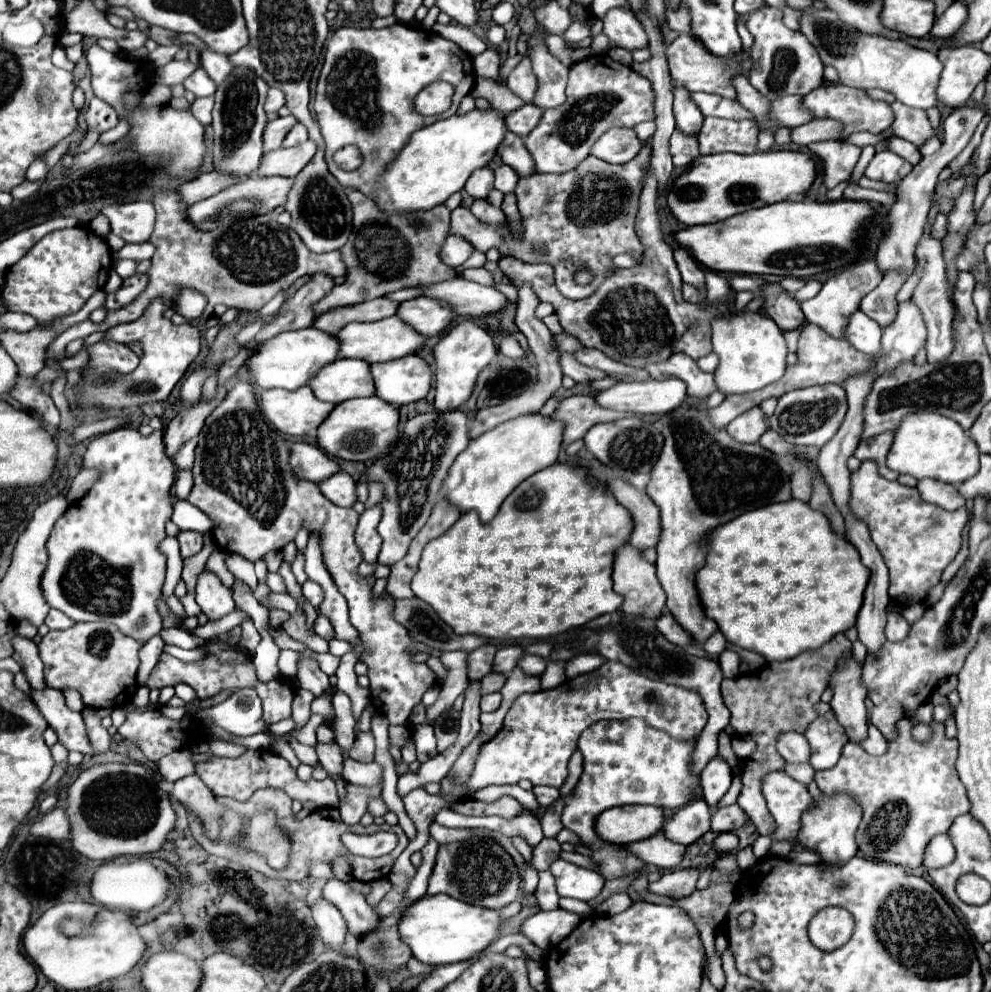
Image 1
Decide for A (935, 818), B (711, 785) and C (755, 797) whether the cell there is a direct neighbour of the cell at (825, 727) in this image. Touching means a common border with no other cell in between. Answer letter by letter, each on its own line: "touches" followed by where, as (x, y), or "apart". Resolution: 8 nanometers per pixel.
A: touches (836, 761)
B: apart
C: touches (809, 725)

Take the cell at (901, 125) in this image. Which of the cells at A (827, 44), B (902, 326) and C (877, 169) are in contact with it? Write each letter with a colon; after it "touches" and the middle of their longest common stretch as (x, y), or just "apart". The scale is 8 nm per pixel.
A: touches (910, 105)
B: apart
C: apart

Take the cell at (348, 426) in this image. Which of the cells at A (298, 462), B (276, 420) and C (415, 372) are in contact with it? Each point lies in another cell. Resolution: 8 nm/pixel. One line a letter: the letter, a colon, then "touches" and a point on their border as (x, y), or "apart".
A: touches (328, 454)
B: touches (324, 419)
C: touches (386, 401)

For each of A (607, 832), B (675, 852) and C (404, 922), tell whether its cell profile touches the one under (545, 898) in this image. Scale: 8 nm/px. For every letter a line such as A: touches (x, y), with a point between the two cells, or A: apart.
A: apart
B: apart
C: apart

